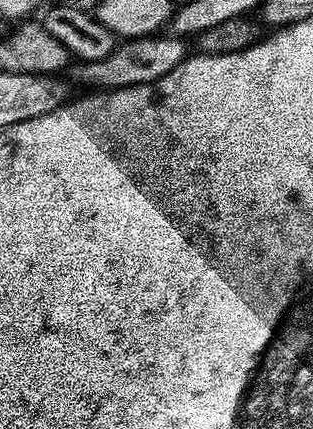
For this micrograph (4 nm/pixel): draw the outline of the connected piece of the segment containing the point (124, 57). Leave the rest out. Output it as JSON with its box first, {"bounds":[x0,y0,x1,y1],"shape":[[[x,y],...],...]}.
{"bounds":[73,32,188,92],"shape":[[[159,32],[149,34],[143,38],[127,38],[115,45],[114,51],[104,60],[92,60],[91,62],[78,62],[73,67],[74,74],[83,82],[86,88],[97,88],[102,92],[139,86],[140,84],[152,84],[160,80],[160,76],[168,76],[172,68],[176,68],[188,57],[187,43],[183,39]]]}

